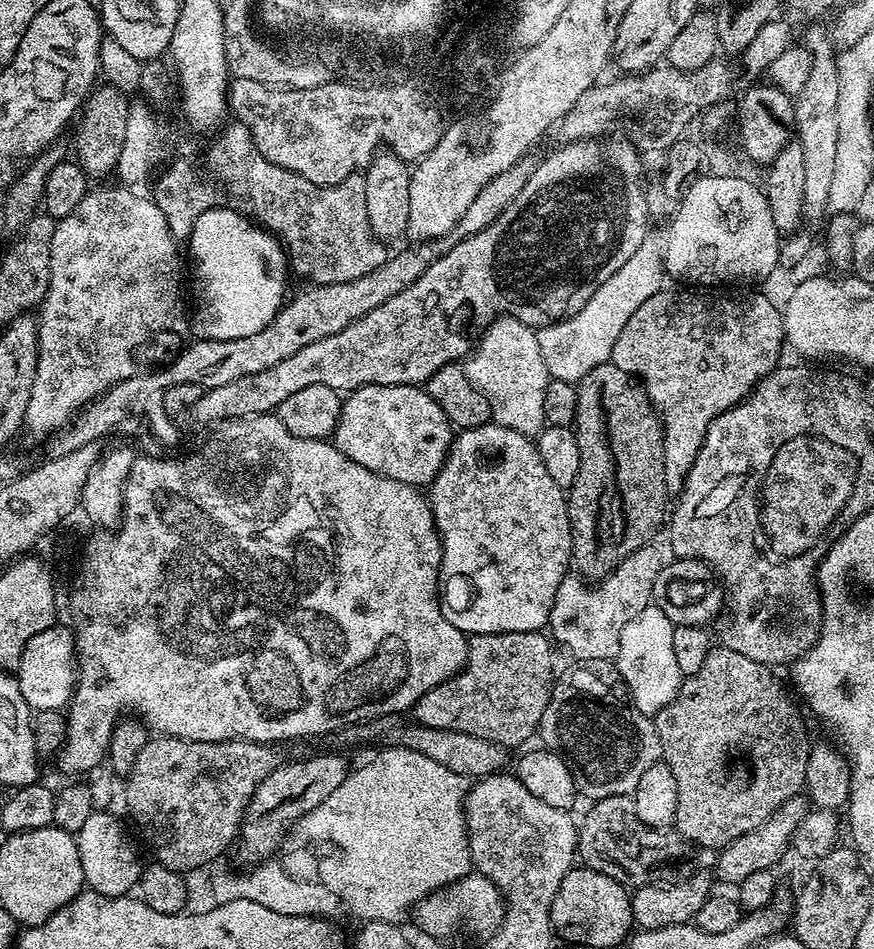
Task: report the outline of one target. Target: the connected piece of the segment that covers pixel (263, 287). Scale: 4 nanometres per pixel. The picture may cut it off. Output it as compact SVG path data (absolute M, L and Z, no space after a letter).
M229 207L206 210L194 222L186 244L192 255L192 272L200 279L200 297L192 316L197 337L247 338L262 331L284 307L284 291L290 277L290 257L285 245L244 213Z

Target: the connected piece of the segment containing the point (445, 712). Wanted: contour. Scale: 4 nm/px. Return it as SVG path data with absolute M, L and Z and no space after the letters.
M543 631L499 632L498 634L472 636L468 642L468 660L463 668L455 676L443 680L441 684L434 686L426 694L422 694L422 698L414 706L414 713L416 712L416 716L414 716L415 723L430 726L431 728L441 728L442 730L458 730L462 734L474 734L474 738L486 738L490 742L498 742L503 748L515 750L519 744L524 744L531 736L535 737L537 735L542 722L542 714L546 710L548 700L552 697L552 685L554 683L554 672L552 676L552 648L554 649L553 641Z

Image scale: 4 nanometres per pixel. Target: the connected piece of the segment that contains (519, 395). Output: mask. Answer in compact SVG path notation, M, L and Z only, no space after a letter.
M501 315L491 321L481 332L484 333L481 336L479 333L474 351L463 361L470 382L474 382L476 389L490 402L492 420L495 423L502 425L503 428L512 428L529 438L539 436L541 430L546 427L544 403L546 402L546 386L550 377L546 370L546 362L538 350L536 332L528 325L506 315Z

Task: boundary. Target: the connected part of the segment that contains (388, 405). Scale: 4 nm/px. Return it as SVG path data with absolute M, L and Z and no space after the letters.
M367 385L352 392L340 405L334 433L335 446L346 454L346 458L358 462L358 466L366 466L366 470L413 486L431 485L442 470L453 439L454 425L446 418L442 406L430 398L427 390L417 385Z

